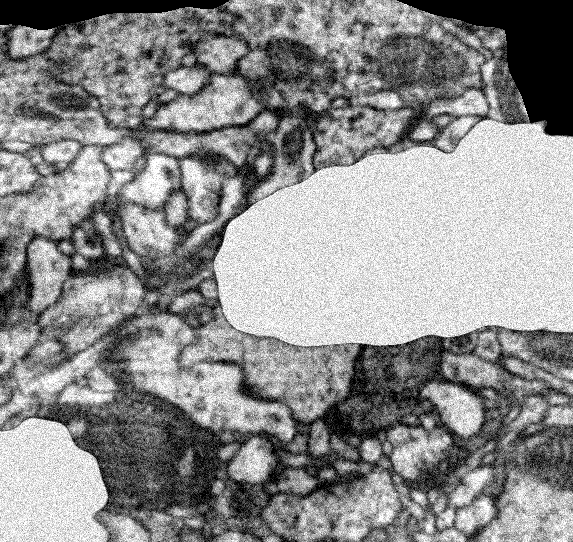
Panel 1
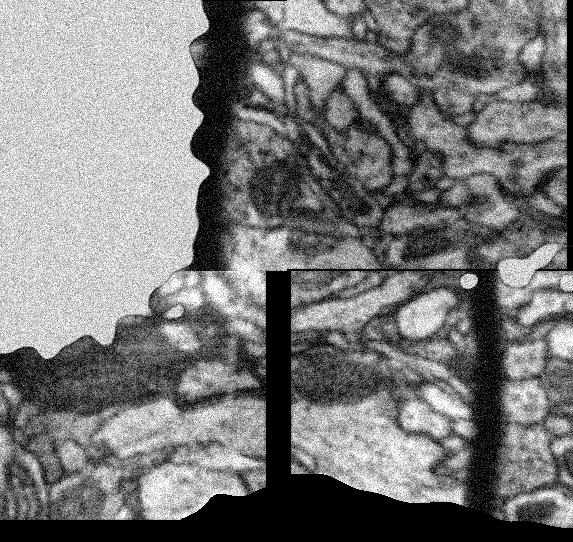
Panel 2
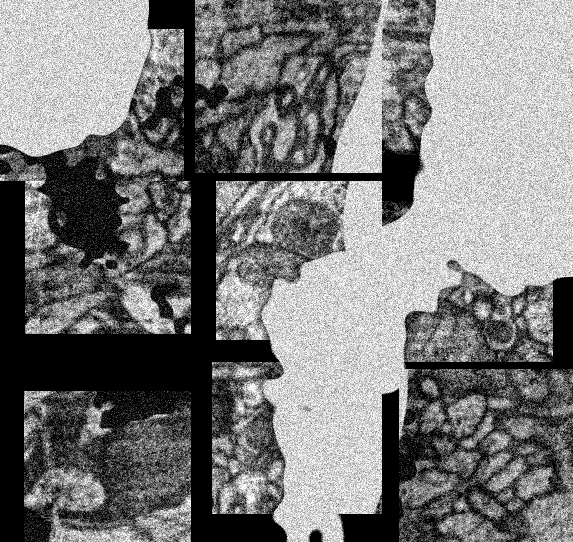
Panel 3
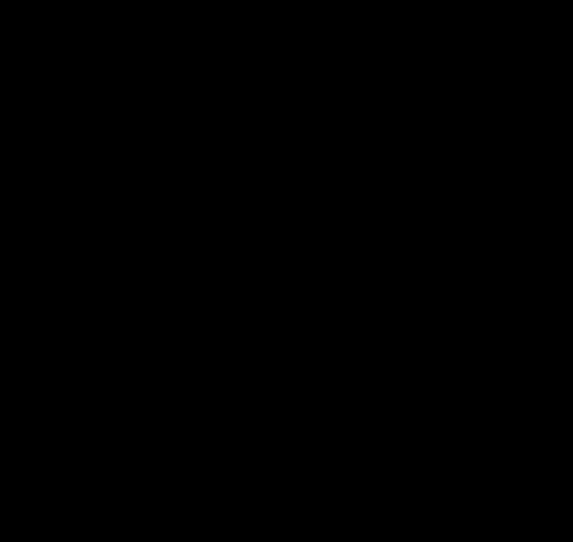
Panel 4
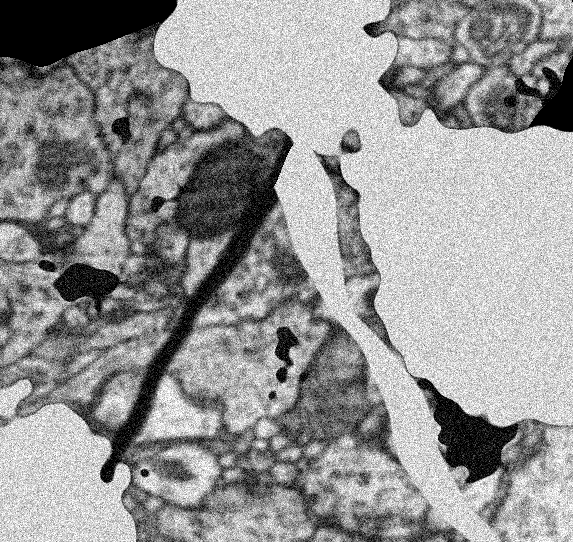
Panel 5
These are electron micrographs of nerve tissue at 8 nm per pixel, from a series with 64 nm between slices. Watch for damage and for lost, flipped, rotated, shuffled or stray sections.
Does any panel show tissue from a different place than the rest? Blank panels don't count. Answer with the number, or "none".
none

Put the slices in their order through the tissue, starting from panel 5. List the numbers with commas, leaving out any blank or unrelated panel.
5, 1, 2, 3

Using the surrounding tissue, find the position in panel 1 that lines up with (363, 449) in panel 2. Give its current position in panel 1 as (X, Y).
(523, 541)

